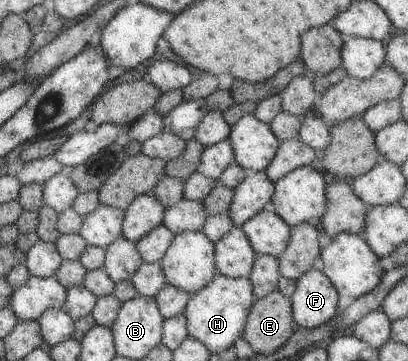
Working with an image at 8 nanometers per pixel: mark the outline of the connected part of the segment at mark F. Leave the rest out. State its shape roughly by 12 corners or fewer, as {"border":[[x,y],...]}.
{"border":[[319,270],[295,281],[291,318],[314,329],[336,314],[337,293]]}

